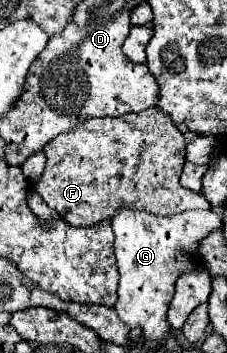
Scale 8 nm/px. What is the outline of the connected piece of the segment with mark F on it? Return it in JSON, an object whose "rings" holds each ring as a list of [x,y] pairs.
{"rings":[[[159,108],[117,118],[85,120],[47,142],[43,152],[47,164],[35,190],[71,226],[91,226],[111,220],[123,204],[157,216],[211,208],[203,194],[179,184],[185,162],[185,140],[171,118]]]}

